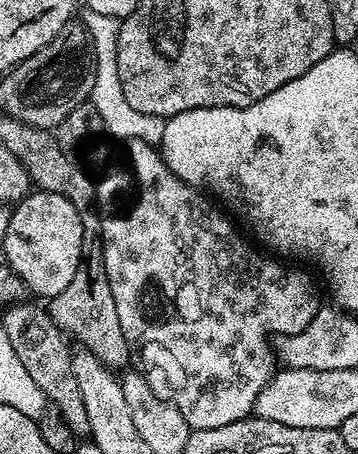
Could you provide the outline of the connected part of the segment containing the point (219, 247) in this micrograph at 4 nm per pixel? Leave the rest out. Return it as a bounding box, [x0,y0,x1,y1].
[95,139,317,431]

